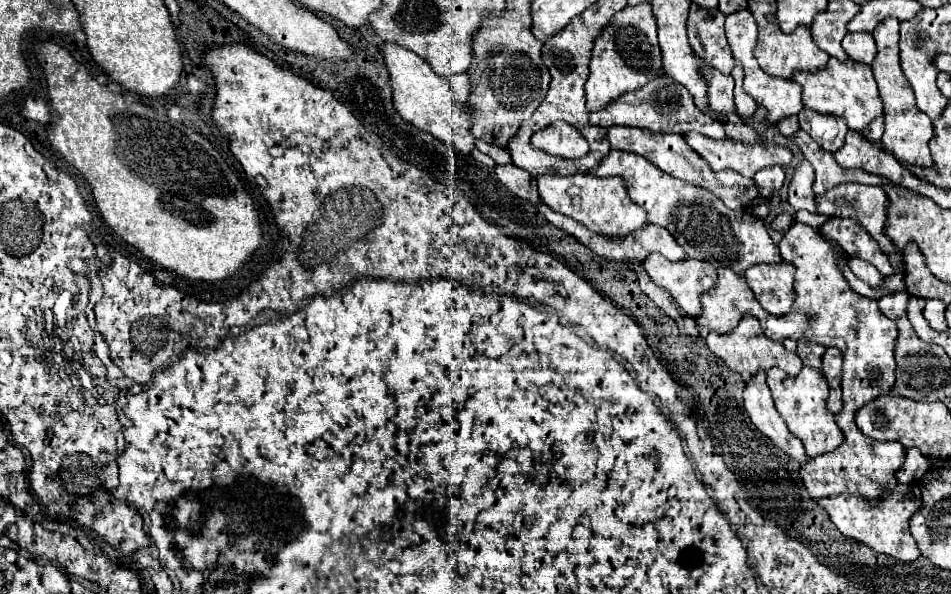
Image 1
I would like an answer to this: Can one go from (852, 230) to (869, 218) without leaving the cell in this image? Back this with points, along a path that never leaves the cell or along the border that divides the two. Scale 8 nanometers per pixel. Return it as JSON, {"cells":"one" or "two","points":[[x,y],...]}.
{"cells":"two","points":[[828,218],[841,217],[859,221],[860,225],[868,231],[872,239],[876,240],[880,249],[888,256],[888,261],[891,261],[895,274]]}

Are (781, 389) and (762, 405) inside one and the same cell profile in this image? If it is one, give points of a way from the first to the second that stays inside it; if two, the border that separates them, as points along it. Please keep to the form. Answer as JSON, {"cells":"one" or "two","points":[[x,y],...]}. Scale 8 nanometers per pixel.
{"cells":"two","points":[[767,372],[767,384],[776,409],[782,416],[790,433],[802,441],[806,455],[809,458]]}

